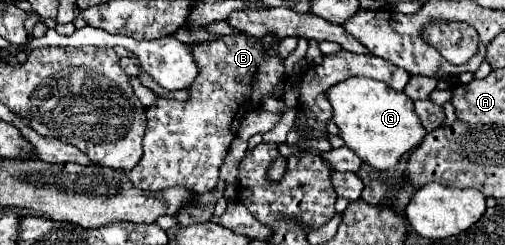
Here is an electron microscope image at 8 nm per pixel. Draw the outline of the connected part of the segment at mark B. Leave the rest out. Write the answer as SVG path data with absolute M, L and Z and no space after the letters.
M236 33L236 35L230 35L230 37L218 37L218 39L212 41L212 43L196 43L196 45L194 45L194 59L196 59L196 63L198 63L198 77L194 79L194 83L192 83L190 89L188 89L188 91L190 91L190 99L188 99L186 103L180 103L180 101L170 101L170 99L158 97L156 105L150 107L150 109L146 109L148 127L146 127L146 135L144 135L144 155L142 155L142 159L140 159L140 163L138 163L132 171L126 171L126 177L128 177L138 189L146 189L146 191L158 191L158 189L176 187L176 185L188 187L194 195L204 195L204 193L212 191L212 189L218 185L218 169L220 169L220 165L222 165L222 161L224 161L224 157L226 157L226 151L228 151L232 139L238 135L240 121L242 121L248 113L260 109L262 97L272 95L274 87L284 81L284 73L282 73L284 67L282 67L282 59L276 57L276 47L278 47L278 39L276 39L274 35L266 35L266 37L262 37L262 39L256 39L256 37L246 35L246 33Z

